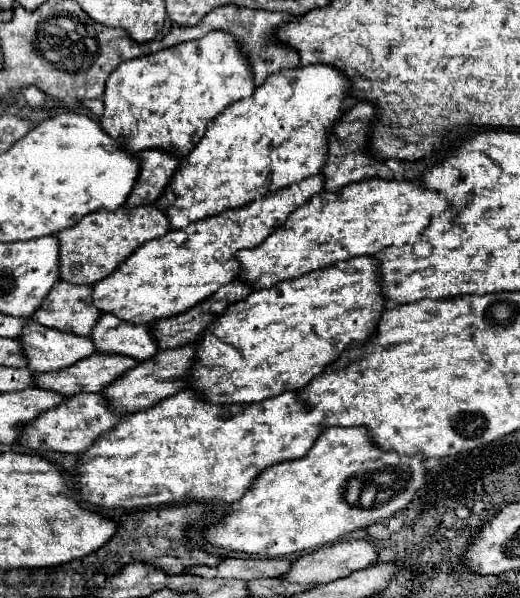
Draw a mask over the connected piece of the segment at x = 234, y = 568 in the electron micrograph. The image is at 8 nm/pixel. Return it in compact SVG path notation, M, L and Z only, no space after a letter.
M223 559L213 567L199 565L187 567L183 573L205 577L205 579L261 579L261 577L277 577L289 571L287 559Z

